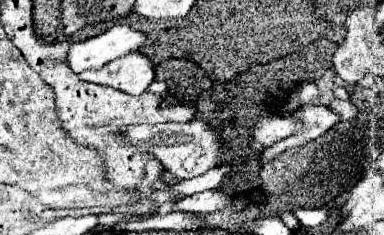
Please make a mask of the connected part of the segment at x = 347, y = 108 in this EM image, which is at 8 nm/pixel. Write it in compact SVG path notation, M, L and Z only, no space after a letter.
M334 98L328 108L330 108L332 112L336 112L336 114L340 116L340 120L350 120L350 118L354 118L354 116L358 114L356 106L354 106L350 100L338 100L338 98Z

